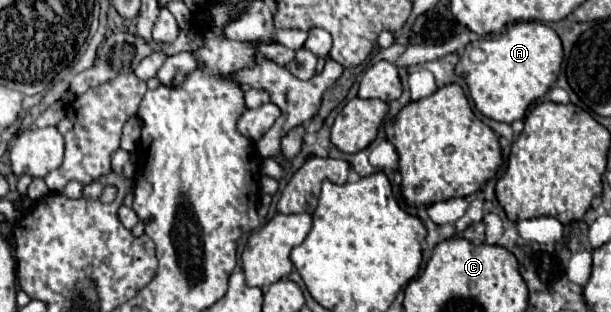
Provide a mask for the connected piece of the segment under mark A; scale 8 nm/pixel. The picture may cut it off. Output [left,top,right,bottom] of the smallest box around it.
[457,22,563,124]

